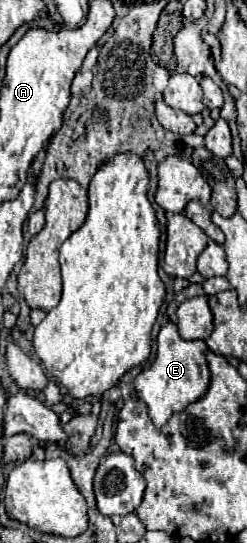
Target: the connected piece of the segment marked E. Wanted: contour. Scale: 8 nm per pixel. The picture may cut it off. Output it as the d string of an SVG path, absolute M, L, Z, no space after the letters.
M167 323L165 327L161 327L157 335L157 357L153 365L135 377L137 397L147 403L149 415L157 427L163 427L175 411L185 409L189 403L205 395L209 387L209 369L203 355L205 349L205 341L181 339L175 323Z

